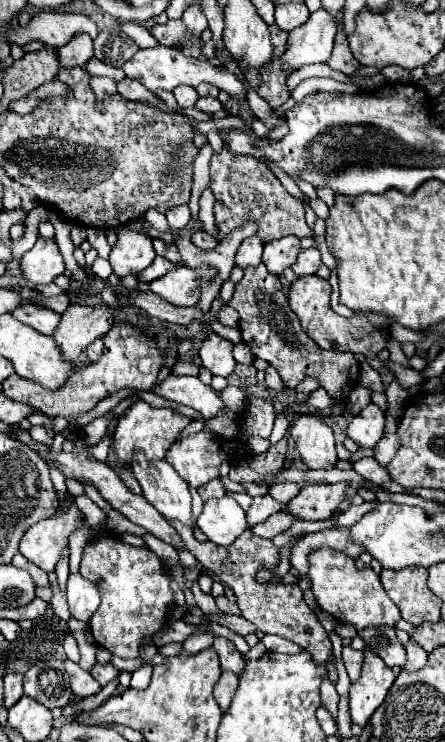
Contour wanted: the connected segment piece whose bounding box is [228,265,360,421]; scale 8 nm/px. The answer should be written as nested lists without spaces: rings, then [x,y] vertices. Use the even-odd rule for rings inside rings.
[[[264,265],[244,271],[244,277],[236,285],[234,297],[228,305],[240,315],[238,329],[242,333],[242,341],[250,347],[254,357],[264,359],[280,373],[286,387],[294,389],[304,377],[314,377],[332,397],[332,413],[328,419],[338,421],[342,413],[348,411],[348,395],[360,381],[360,365],[356,357],[352,353],[324,351],[308,337],[306,331],[302,331],[302,325],[292,313],[278,277],[268,275]]]

